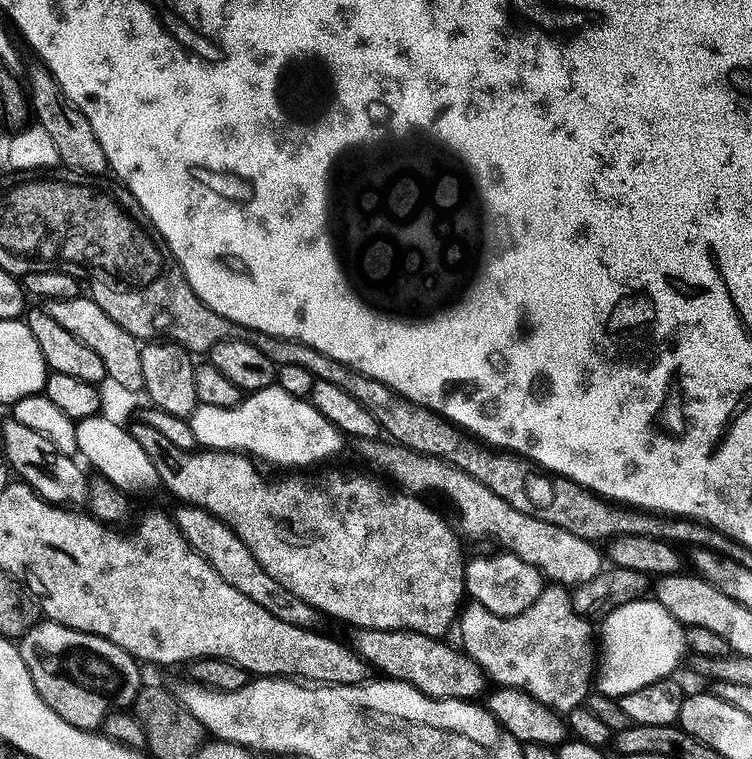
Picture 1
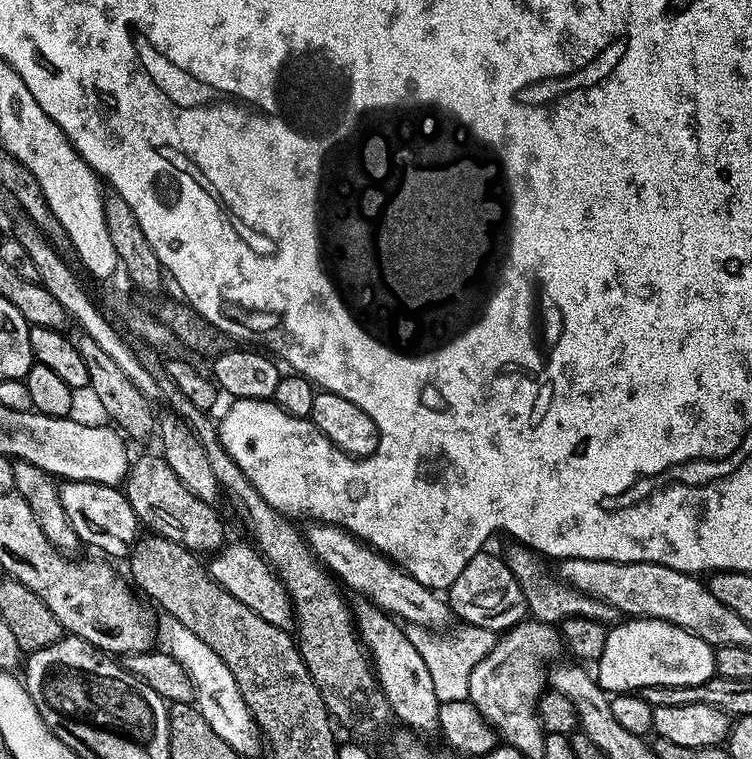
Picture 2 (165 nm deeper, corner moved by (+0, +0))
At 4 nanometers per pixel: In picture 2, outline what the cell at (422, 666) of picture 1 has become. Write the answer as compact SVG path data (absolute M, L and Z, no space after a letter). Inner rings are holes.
M225 543L224 547L211 557L212 564L207 565L209 575L222 590L226 590L227 594L232 594L247 609L258 614L263 621L271 626L291 629L294 624L294 609L288 591L281 583L276 571L272 569L272 565L251 543L248 544Z

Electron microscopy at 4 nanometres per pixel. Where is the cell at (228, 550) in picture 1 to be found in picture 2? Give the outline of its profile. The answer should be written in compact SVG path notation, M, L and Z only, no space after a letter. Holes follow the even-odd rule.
M163 455L144 456L140 461L133 463L128 469L126 481L126 495L130 506L134 506L134 514L139 518L141 525L153 537L168 539L177 543L178 546L186 547L195 554L215 554L224 547L224 524L215 511L213 505L202 502L170 470L168 463L164 461Z

